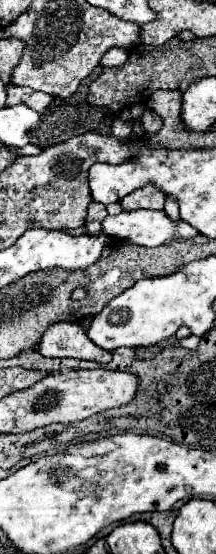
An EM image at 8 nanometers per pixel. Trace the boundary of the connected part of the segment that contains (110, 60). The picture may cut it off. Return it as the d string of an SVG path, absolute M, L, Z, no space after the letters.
M110 48L108 54L102 56L100 64L102 66L122 66L126 62L126 58L128 58L128 52L124 48Z

